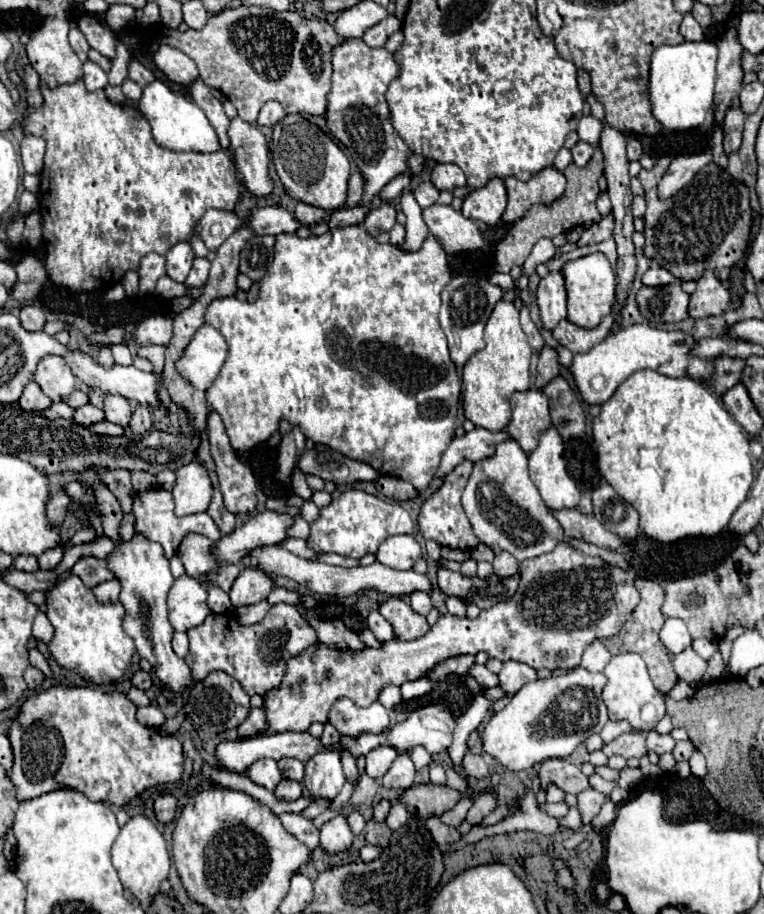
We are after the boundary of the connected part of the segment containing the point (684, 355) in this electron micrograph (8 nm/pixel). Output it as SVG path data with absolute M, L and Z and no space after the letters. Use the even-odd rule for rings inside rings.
M632 324L632 326L614 326L608 336L596 344L588 352L574 354L572 364L568 366L570 376L574 378L574 384L586 404L604 404L610 400L610 396L618 390L618 386L630 378L638 370L656 370L670 378L682 378L690 376L698 382L702 382L708 390L714 386L714 366L716 358L700 358L692 354L692 348L696 346L696 338L690 332L682 330L658 330L646 324Z

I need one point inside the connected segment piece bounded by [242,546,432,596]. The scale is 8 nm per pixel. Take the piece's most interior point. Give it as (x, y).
(321, 578)

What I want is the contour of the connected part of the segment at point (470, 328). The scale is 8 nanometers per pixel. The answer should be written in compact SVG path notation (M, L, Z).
M460 274L452 278L452 282L442 290L442 308L440 308L440 326L448 338L448 348L450 348L450 358L452 362L462 368L466 360L484 348L484 326L496 306L498 300L502 300L504 292L500 286L494 286L488 282L484 276L468 276Z

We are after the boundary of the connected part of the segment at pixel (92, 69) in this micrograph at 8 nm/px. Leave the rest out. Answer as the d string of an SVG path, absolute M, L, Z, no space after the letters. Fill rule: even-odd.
M86 62L84 64L84 84L86 84L86 90L88 92L94 92L94 90L100 90L100 88L104 88L108 82L106 82L106 72L98 66L98 64L94 64L94 62Z

